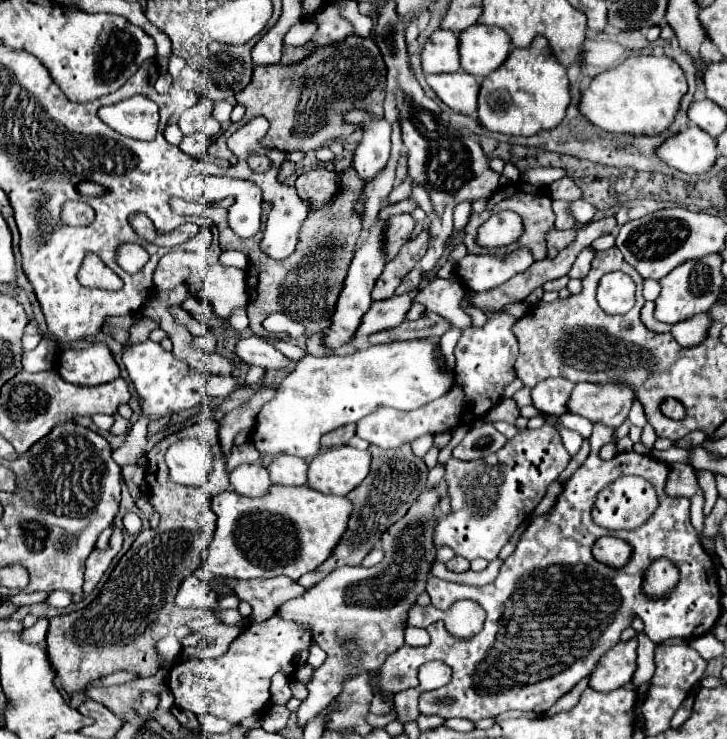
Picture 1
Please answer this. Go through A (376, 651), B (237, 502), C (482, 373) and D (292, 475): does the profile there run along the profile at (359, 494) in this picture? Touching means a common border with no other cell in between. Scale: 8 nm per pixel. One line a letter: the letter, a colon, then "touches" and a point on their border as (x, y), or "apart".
A: touches (332, 571)
B: touches (336, 543)
C: touches (389, 448)
D: apart

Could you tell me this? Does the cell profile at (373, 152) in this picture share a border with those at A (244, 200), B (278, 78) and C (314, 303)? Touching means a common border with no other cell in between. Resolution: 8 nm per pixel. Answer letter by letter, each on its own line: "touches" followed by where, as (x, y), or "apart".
A: apart
B: touches (362, 112)
C: touches (357, 174)

